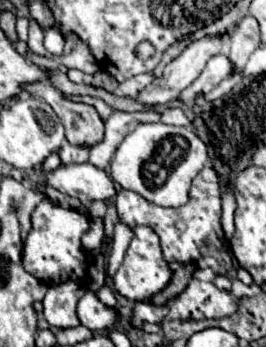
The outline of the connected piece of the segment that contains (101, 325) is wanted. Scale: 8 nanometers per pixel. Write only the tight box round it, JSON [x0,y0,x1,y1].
[77,291,119,331]

